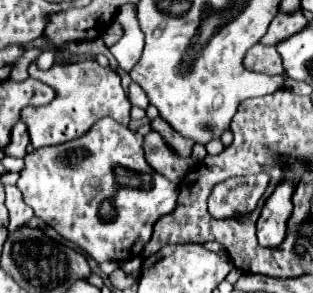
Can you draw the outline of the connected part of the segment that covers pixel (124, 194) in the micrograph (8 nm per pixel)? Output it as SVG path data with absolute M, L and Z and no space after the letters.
M102 118L90 132L72 142L48 148L44 146L42 150L34 148L22 160L24 168L20 170L16 186L20 188L24 202L38 218L50 224L66 240L86 250L96 262L130 260L140 256L144 246L150 242L154 222L178 206L178 184L154 172L144 160L142 136L138 132L130 132L112 118Z

